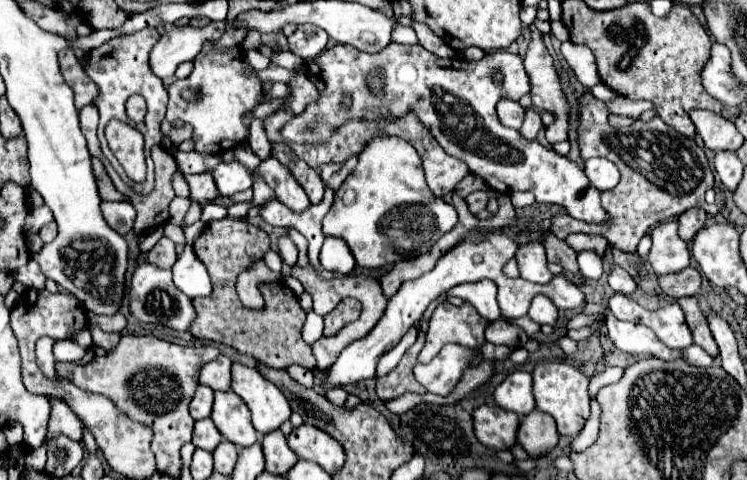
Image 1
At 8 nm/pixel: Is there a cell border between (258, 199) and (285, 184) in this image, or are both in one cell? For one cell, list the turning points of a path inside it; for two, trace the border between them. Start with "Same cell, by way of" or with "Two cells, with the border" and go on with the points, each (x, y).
Two cells, with the border (255, 175), (262, 176), (264, 178), (267, 185), (271, 187), (273, 191), (275, 191), (275, 195), (277, 196), (277, 198)

